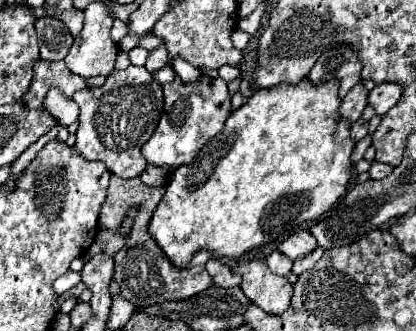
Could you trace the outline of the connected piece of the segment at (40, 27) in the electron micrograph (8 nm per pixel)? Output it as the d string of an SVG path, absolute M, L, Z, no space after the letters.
M43 17L37 21L37 37L41 59L45 61L65 59L67 51L73 45L73 35L67 35L67 27L55 17Z

